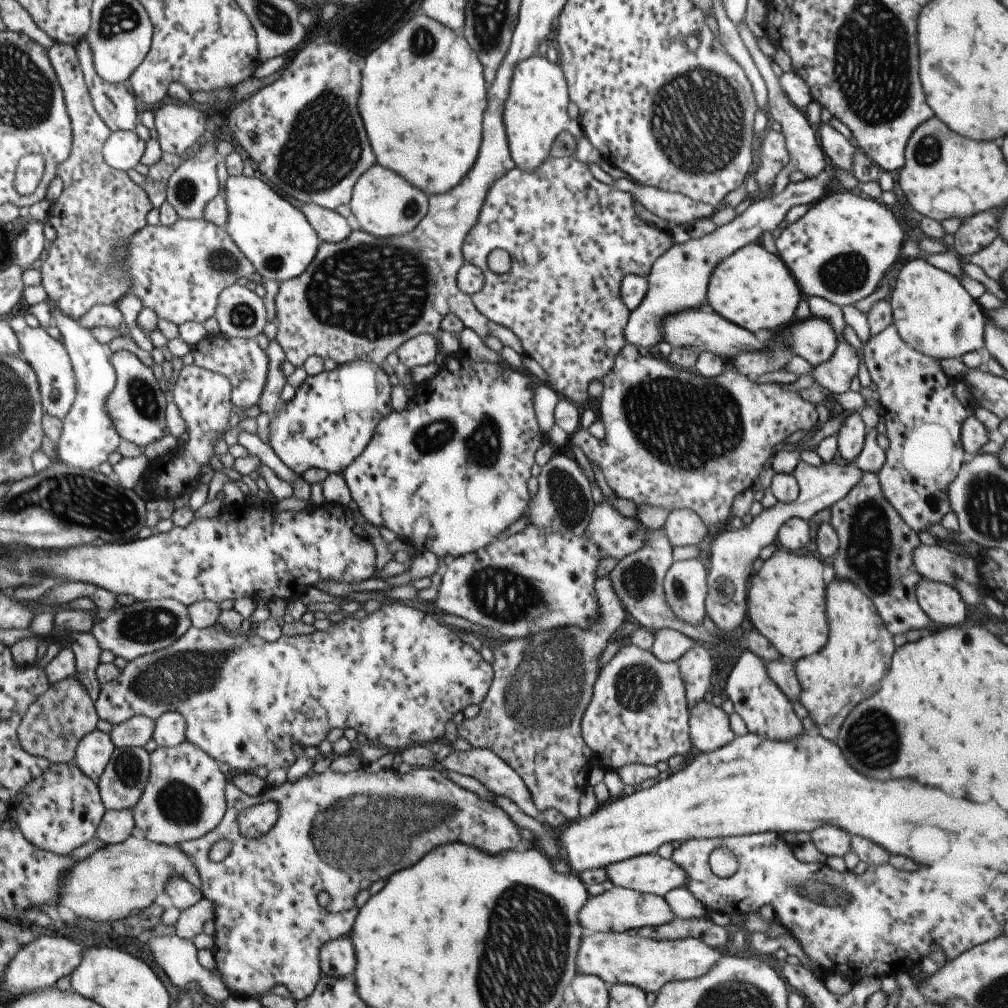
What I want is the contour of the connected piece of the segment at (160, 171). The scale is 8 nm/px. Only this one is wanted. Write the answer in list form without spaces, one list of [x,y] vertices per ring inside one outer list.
[[[161,152],[160,159],[154,164],[149,165],[147,175],[144,176],[145,184],[143,184],[142,189],[147,194],[152,208],[158,209],[165,201],[166,182],[169,176],[173,174],[173,170],[182,161],[182,157]]]

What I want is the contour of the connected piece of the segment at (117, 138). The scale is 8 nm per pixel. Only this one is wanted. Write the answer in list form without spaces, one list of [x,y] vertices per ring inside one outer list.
[[[115,131],[109,134],[102,148],[102,159],[114,169],[128,171],[143,155],[144,142],[135,131]]]

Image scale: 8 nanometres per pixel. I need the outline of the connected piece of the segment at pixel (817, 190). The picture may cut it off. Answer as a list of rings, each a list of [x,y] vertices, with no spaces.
[[[823,170],[819,176],[808,178],[798,182],[788,182],[787,186],[779,194],[771,194],[762,197],[758,202],[752,202],[737,217],[716,227],[712,232],[700,238],[689,238],[687,242],[671,243],[670,247],[657,256],[657,260],[651,264],[651,270],[647,274],[647,292],[639,306],[629,312],[623,331],[626,344],[631,346],[651,348],[661,342],[661,320],[667,314],[683,312],[683,310],[695,310],[695,308],[707,307],[705,292],[707,282],[711,276],[711,270],[727,256],[731,256],[735,250],[743,245],[758,243],[763,232],[776,233],[782,225],[785,212],[795,204],[812,205],[828,194],[829,179],[831,176]]]

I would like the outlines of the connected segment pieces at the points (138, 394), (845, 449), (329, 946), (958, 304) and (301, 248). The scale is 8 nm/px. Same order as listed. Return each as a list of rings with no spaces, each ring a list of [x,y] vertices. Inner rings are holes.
[[[118,350],[111,354],[111,366],[115,370],[115,386],[107,394],[105,410],[112,418],[115,432],[123,440],[133,442],[141,449],[165,434],[165,404],[168,399],[159,389],[151,368],[143,365],[135,355],[127,350]]]
[[[859,411],[852,412],[845,417],[835,433],[836,458],[842,462],[846,460],[852,462],[862,449],[865,435],[866,431],[859,416]]]
[[[348,936],[325,942],[319,948],[319,970],[322,975],[345,977],[351,975],[355,966],[355,952]]]
[[[908,259],[889,292],[892,323],[897,336],[913,350],[937,359],[960,357],[967,352],[985,353],[983,348],[983,310],[965,292],[963,284],[951,274],[931,266],[927,260]]]
[[[228,174],[223,182],[220,191],[227,204],[225,232],[255,272],[277,282],[301,274],[313,260],[320,242],[305,216],[255,176]]]

